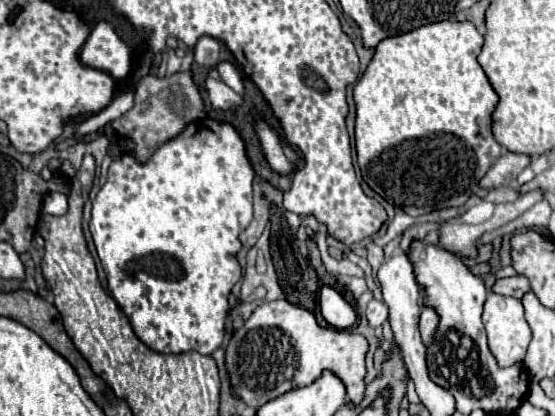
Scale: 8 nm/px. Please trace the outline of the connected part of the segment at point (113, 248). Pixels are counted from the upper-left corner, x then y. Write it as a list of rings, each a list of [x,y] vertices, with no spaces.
[[[205,118],[205,120],[197,120],[197,122],[189,124],[177,138],[159,146],[157,152],[147,160],[147,164],[139,164],[135,158],[127,158],[127,156],[129,154],[125,154],[125,158],[113,160],[113,164],[109,166],[107,182],[103,184],[103,188],[97,192],[95,200],[92,201],[89,222],[89,230],[93,234],[93,242],[95,242],[99,260],[105,268],[105,274],[107,274],[109,292],[115,298],[115,302],[121,306],[125,316],[131,320],[135,334],[151,350],[163,352],[163,354],[179,354],[179,352],[187,352],[187,350],[195,350],[199,354],[211,354],[213,350],[217,350],[223,344],[225,320],[229,314],[229,294],[231,294],[231,288],[235,286],[235,282],[243,274],[241,266],[235,258],[235,254],[241,250],[241,242],[239,242],[237,232],[245,230],[249,226],[249,222],[253,220],[253,176],[255,176],[255,172],[245,156],[243,140],[239,138],[239,134],[235,132],[233,126]]]

